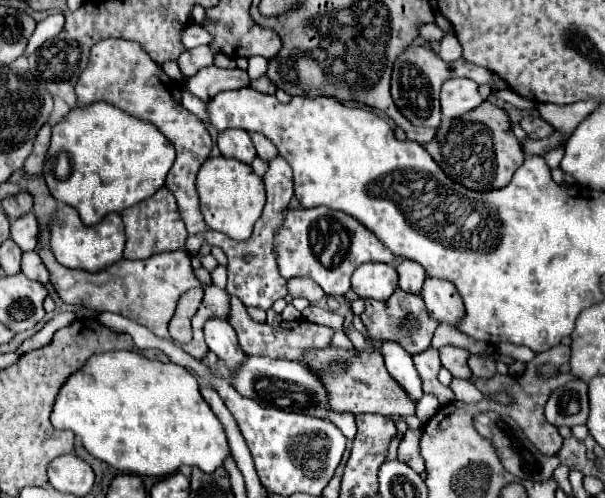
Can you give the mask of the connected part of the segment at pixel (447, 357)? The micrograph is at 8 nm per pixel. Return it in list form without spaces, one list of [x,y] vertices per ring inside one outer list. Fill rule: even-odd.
[[[442,346],[440,348],[442,366],[452,374],[452,378],[462,378],[462,380],[472,378],[472,372],[466,364],[468,356],[470,356],[468,350],[462,350],[462,348],[456,348],[456,346]]]

